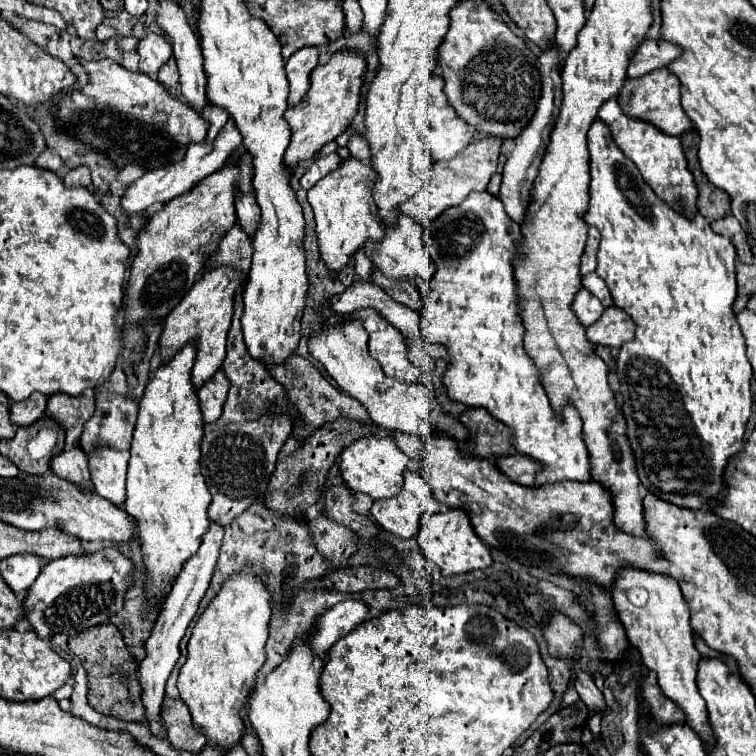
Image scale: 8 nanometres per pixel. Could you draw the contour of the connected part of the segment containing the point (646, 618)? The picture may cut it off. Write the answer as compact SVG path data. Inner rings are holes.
M624 567L616 573L612 599L614 599L616 613L626 629L630 645L640 653L642 665L658 673L658 685L662 687L662 693L686 713L686 723L702 737L702 741L712 741L712 729L708 725L706 705L696 689L696 669L702 655L694 647L690 613L680 593L678 581L674 577L648 573L644 569ZM632 587L642 587L648 593L648 603L644 607L636 607L628 601L626 593Z

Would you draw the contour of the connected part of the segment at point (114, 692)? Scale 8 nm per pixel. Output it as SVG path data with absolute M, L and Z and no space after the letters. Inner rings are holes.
M96 625L68 639L70 651L82 661L88 677L88 703L102 715L124 719L124 721L146 721L142 699L140 699L140 683L136 677L138 663L128 653L122 633L112 625Z

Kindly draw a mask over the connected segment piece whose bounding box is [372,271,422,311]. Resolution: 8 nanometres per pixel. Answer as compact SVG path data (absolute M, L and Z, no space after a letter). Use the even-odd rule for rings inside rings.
M374 271L372 273L372 283L376 283L378 287L384 289L384 293L388 293L388 297L392 297L394 301L414 309L414 311L422 311L422 299L420 299L420 293L416 289L416 285L412 285L410 281L406 279L400 279L400 281L392 281L388 277L384 277L380 271Z

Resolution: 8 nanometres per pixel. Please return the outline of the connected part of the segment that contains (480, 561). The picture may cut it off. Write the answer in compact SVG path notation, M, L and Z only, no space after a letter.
M446 509L440 513L424 515L416 541L422 547L425 558L440 567L442 575L458 575L476 569L486 569L492 565L490 549L476 537L470 519L466 517L466 511L462 509Z

